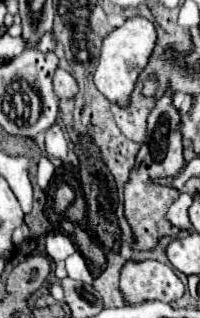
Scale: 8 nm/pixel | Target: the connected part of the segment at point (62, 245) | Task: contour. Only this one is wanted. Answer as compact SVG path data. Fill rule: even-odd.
M48 233L46 237L46 255L56 263L56 277L62 279L66 277L66 269L64 269L64 261L68 255L72 255L76 251L72 239L68 235L62 233Z

